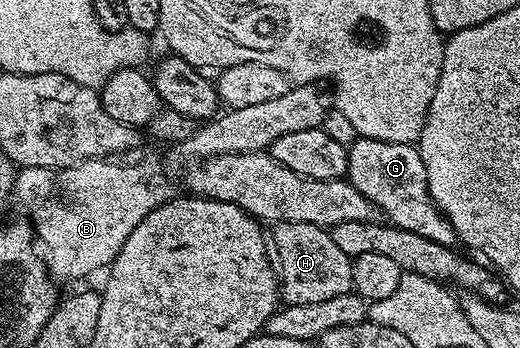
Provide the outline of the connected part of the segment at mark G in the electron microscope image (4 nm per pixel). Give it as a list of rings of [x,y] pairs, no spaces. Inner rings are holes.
[[[359,137],[348,149],[347,180],[373,207],[388,216],[389,223],[447,248],[457,243],[456,232],[432,201],[426,182],[426,166],[416,144],[379,142]]]

